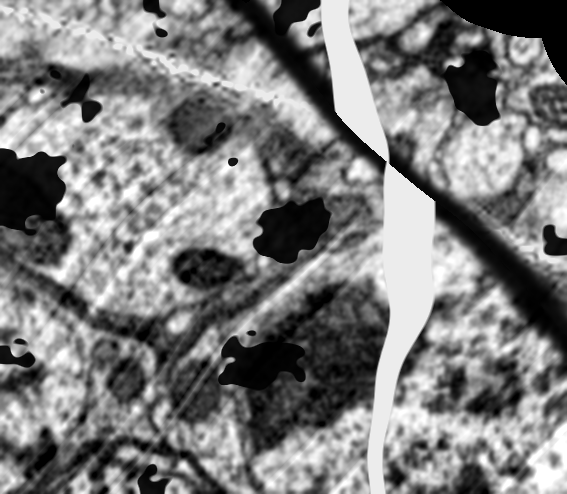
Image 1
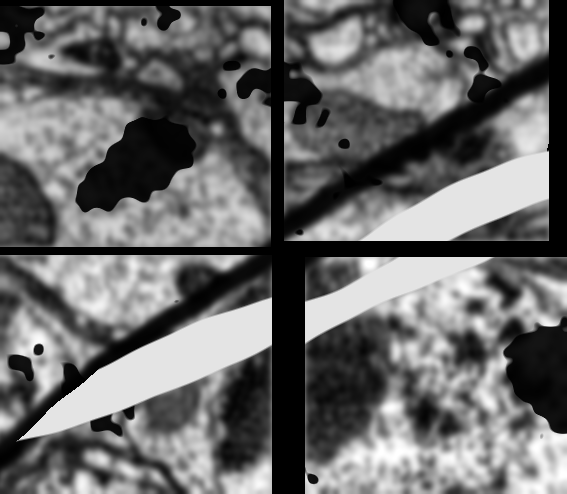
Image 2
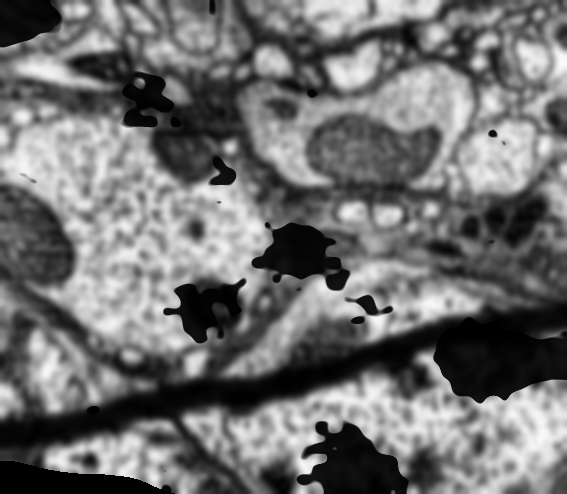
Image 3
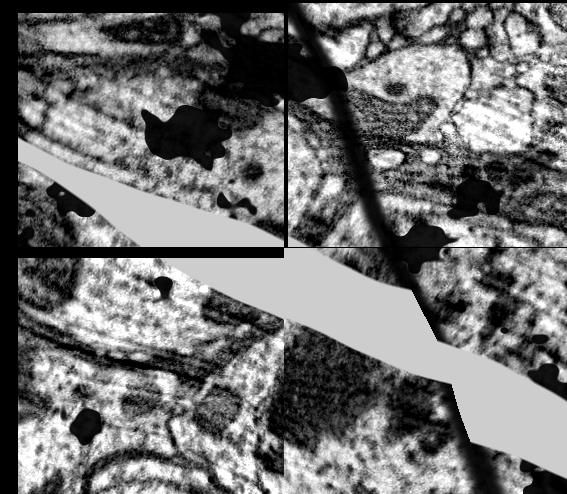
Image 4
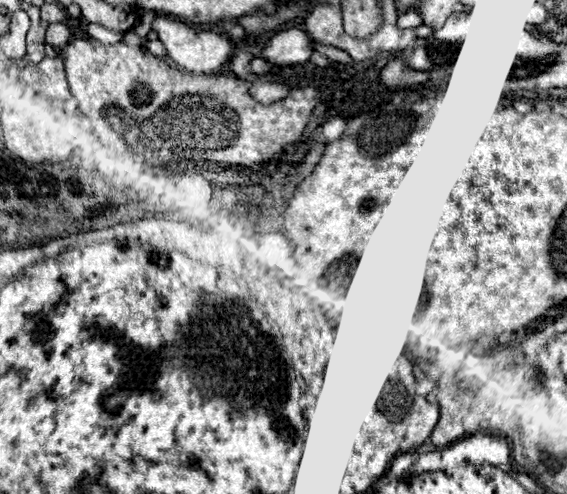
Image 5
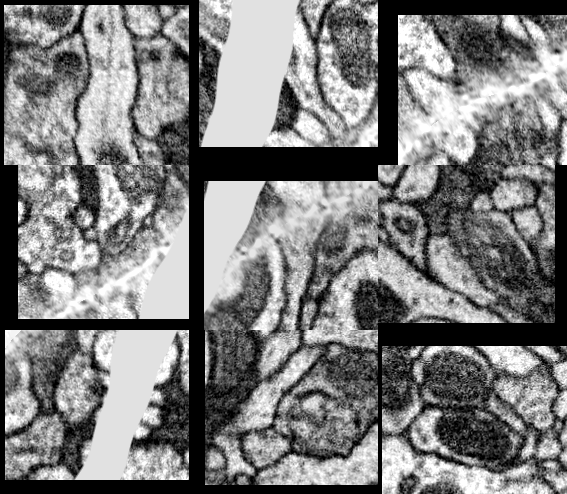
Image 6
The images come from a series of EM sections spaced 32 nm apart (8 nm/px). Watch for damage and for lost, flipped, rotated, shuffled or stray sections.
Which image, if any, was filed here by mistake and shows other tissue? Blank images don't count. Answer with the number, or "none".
6

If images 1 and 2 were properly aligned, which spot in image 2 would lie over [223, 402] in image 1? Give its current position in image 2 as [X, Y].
[200, 417]

